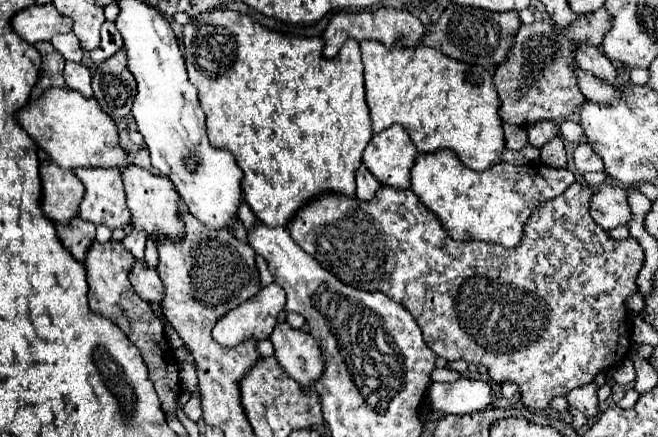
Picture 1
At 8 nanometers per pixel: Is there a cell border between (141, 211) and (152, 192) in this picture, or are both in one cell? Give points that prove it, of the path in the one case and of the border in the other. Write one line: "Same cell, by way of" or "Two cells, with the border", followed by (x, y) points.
Same cell, by way of (143, 201)

